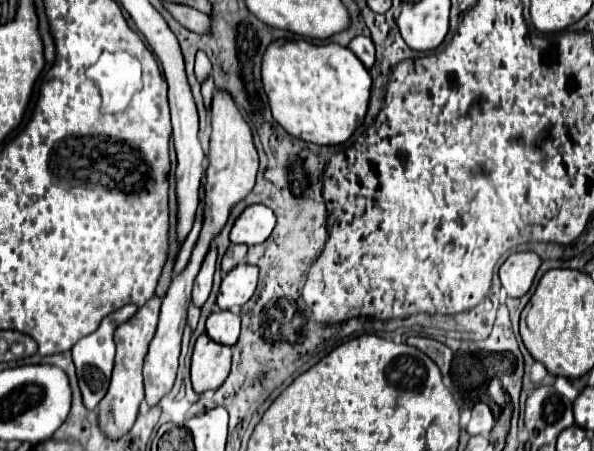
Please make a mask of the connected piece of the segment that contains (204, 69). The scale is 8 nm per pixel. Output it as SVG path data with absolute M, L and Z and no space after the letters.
M198 51L198 53L196 53L196 67L194 67L196 79L198 79L200 83L204 83L204 81L210 77L210 71L212 71L212 63L210 63L210 59L206 57L204 51Z

